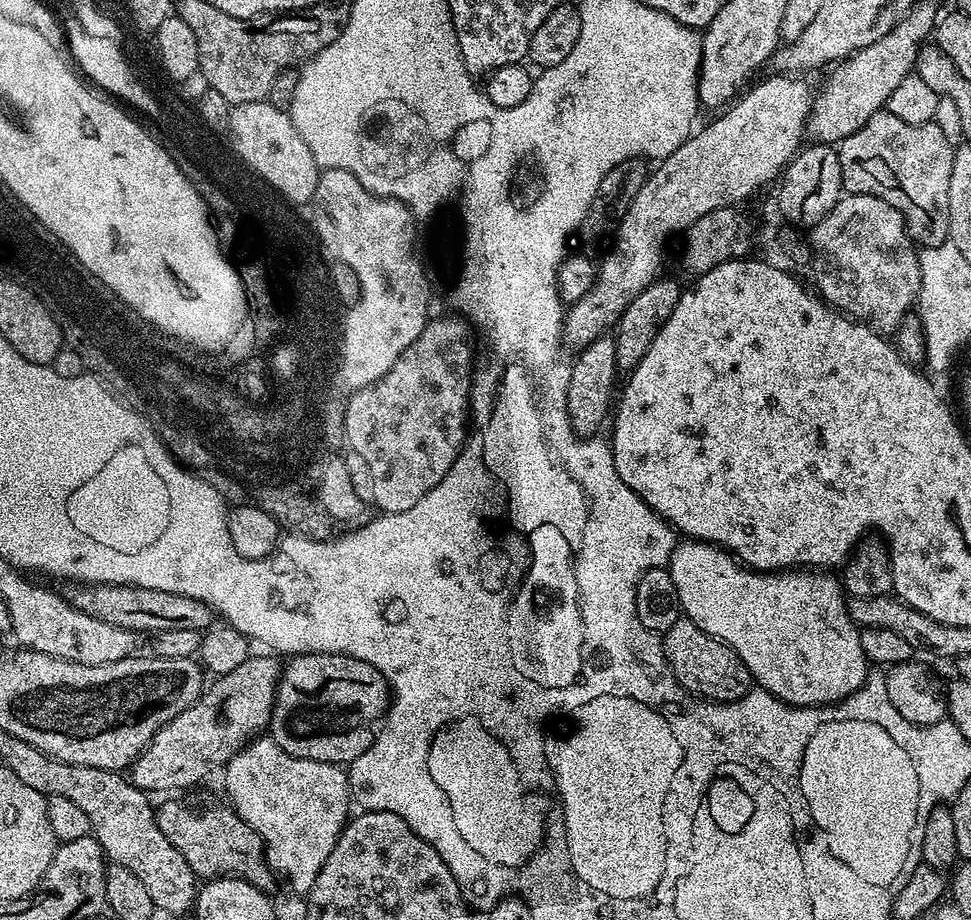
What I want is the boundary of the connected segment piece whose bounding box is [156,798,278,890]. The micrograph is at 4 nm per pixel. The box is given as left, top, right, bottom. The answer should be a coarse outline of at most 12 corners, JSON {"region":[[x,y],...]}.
{"region":[[231,807],[156,808],[158,830],[201,881],[272,890],[262,838]]}

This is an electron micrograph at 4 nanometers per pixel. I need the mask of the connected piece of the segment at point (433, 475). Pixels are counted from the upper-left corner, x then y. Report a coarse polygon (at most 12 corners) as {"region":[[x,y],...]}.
{"region":[[473,329],[422,334],[351,393],[381,513],[442,482],[470,432]]}

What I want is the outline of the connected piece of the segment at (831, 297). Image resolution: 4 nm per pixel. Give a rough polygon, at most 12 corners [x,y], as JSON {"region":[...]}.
{"region":[[844,194],[811,225],[819,295],[895,333],[920,253],[882,198]]}

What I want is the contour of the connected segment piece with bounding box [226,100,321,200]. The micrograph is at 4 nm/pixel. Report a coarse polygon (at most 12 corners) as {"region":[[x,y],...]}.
{"region":[[237,104],[231,151],[304,200],[321,172],[285,109]]}

